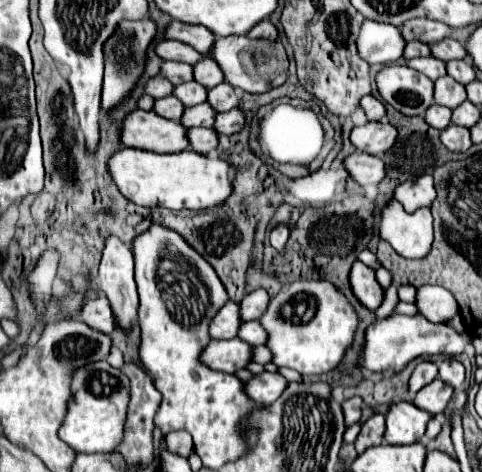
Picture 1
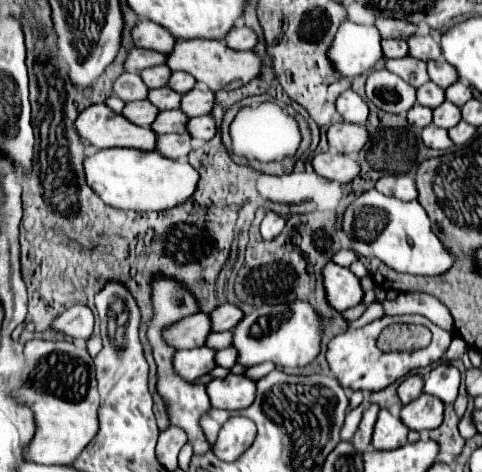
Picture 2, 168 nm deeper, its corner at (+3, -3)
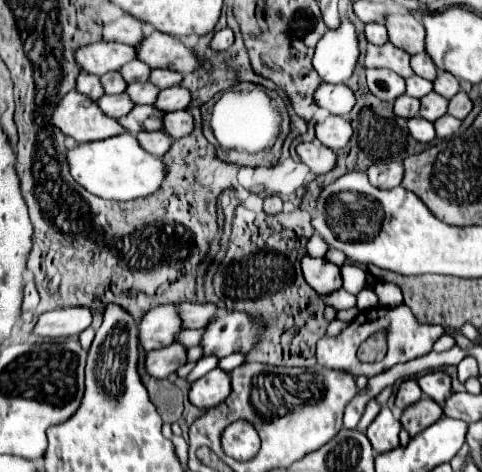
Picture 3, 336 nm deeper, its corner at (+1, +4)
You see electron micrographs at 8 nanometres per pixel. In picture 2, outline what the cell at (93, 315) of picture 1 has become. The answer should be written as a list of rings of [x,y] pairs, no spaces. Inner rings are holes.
[[[75,305],[59,315],[49,327],[71,339],[89,339],[93,333],[93,313],[85,305]]]

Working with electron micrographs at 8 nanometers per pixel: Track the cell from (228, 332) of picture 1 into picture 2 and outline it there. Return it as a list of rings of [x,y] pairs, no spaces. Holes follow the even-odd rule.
[[[193,313],[183,317],[169,327],[163,329],[163,339],[173,349],[195,349],[201,347],[211,333],[209,315],[207,313]]]

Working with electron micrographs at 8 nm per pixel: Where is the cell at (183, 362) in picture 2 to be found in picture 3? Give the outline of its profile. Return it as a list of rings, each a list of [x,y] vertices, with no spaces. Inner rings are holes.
[[[171,344],[165,346],[161,350],[153,350],[147,354],[147,372],[155,378],[167,378],[169,374],[173,374],[179,366],[183,366],[187,362],[187,348],[183,348],[181,344]]]

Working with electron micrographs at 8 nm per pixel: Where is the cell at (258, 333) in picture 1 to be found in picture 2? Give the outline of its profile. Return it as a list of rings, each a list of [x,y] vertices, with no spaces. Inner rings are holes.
[[[227,331],[227,333],[211,333],[209,337],[207,337],[207,341],[205,341],[205,347],[209,347],[209,349],[225,349],[225,347],[229,347],[229,335],[231,335],[231,331]]]

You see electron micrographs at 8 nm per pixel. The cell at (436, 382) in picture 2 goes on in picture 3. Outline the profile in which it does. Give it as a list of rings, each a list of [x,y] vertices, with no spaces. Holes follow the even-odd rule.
[[[431,370],[431,372],[423,374],[417,382],[419,382],[423,394],[433,398],[441,406],[447,400],[447,396],[451,394],[451,376],[443,370]]]

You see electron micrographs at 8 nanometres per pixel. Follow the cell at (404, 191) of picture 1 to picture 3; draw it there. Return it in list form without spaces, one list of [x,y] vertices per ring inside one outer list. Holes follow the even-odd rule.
[[[389,162],[389,164],[373,164],[369,170],[369,180],[375,188],[391,190],[403,182],[403,164]]]

